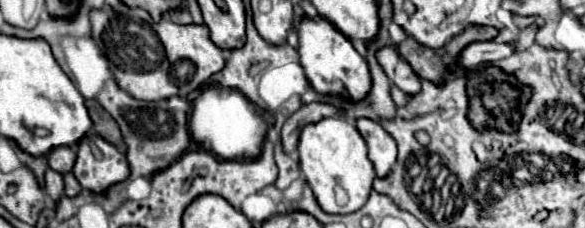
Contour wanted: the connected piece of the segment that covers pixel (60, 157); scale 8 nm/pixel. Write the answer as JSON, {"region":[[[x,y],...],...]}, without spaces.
{"region":[[[60,146],[60,148],[54,148],[48,154],[50,168],[56,170],[56,172],[60,172],[60,174],[72,172],[74,162],[76,162],[76,148],[74,146]]]}

